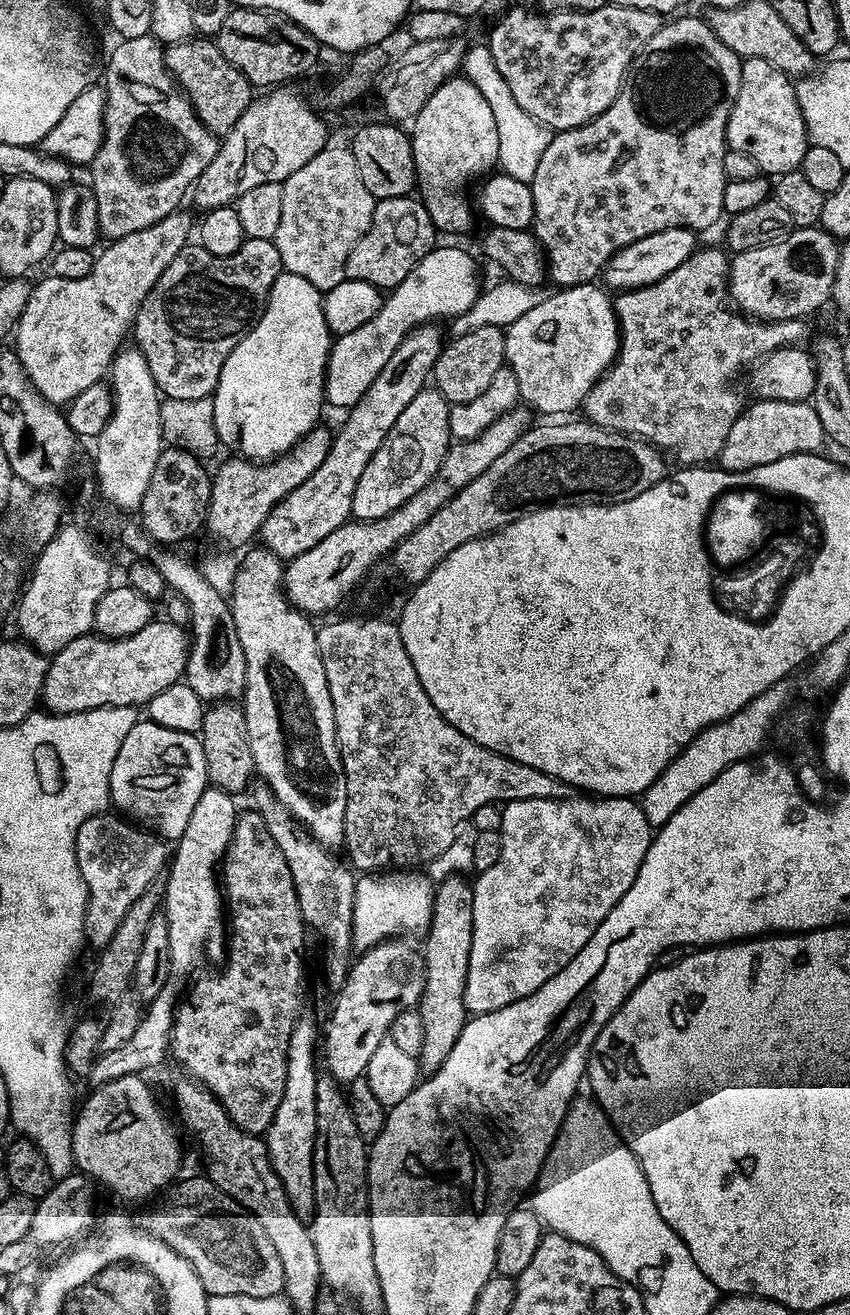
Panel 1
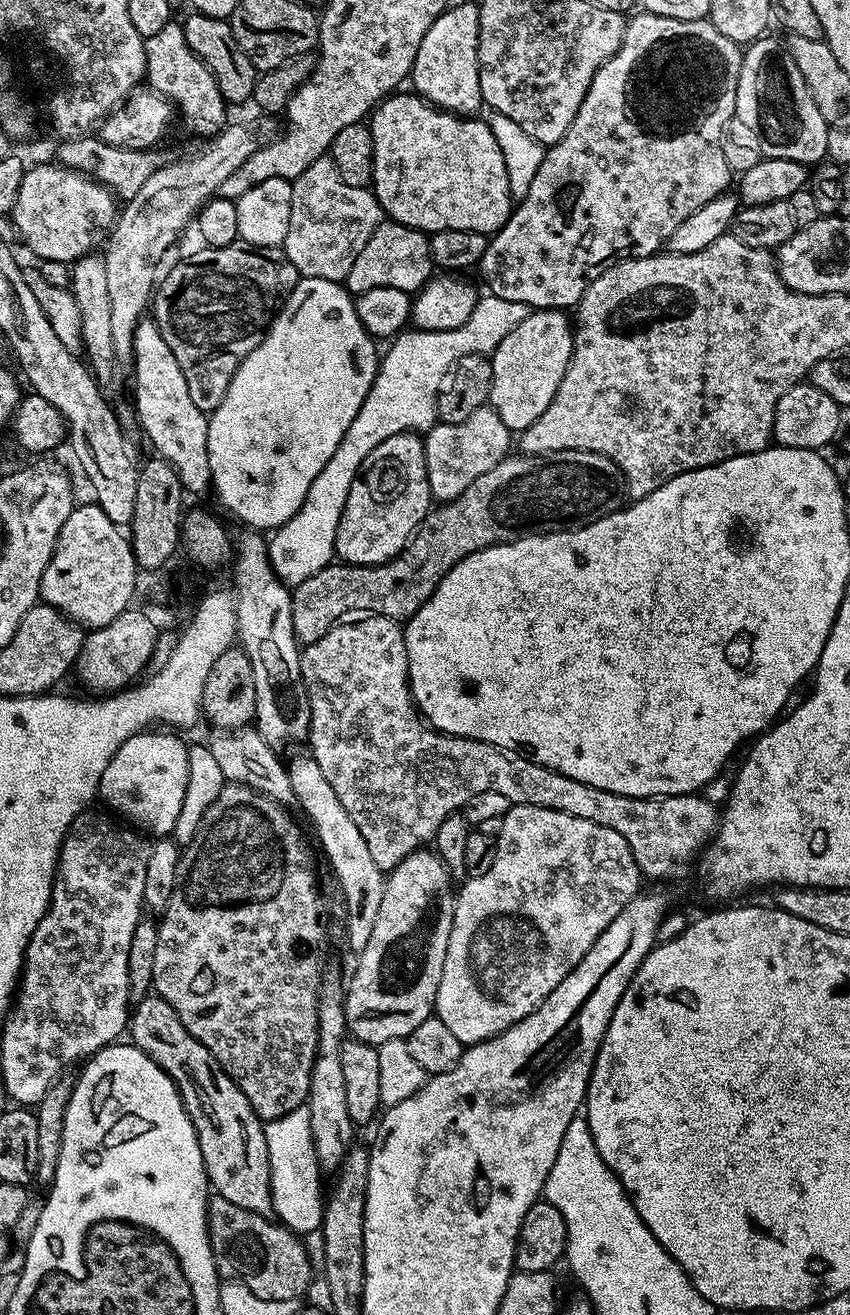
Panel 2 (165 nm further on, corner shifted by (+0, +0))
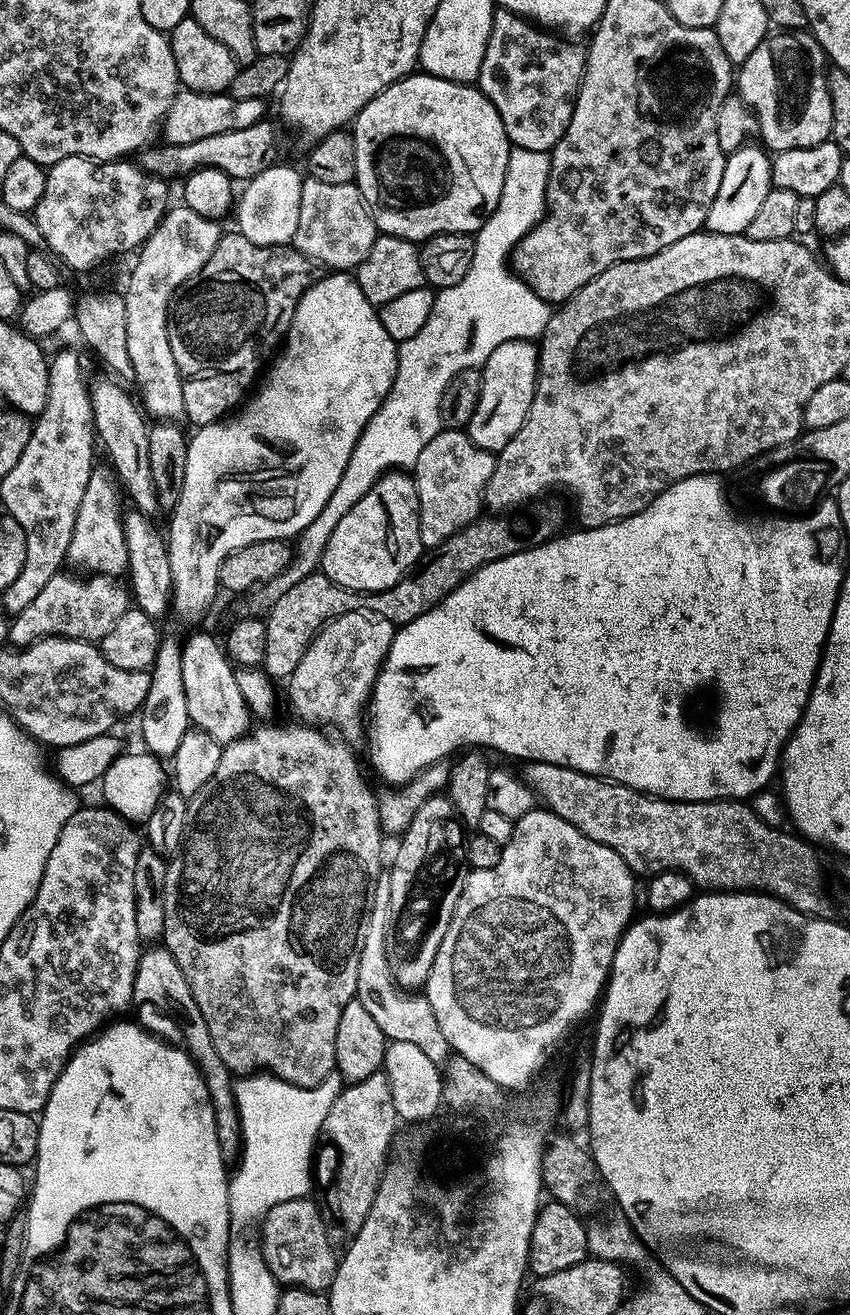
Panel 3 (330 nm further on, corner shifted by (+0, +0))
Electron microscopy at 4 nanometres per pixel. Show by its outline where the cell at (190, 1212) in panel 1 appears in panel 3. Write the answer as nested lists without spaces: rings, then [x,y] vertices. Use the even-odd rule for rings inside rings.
[[[312,1198],[278,1202],[264,1215],[258,1228],[260,1249],[270,1274],[277,1284],[294,1288],[305,1288],[311,1292],[327,1293],[336,1277],[338,1248],[328,1237],[328,1224]]]

